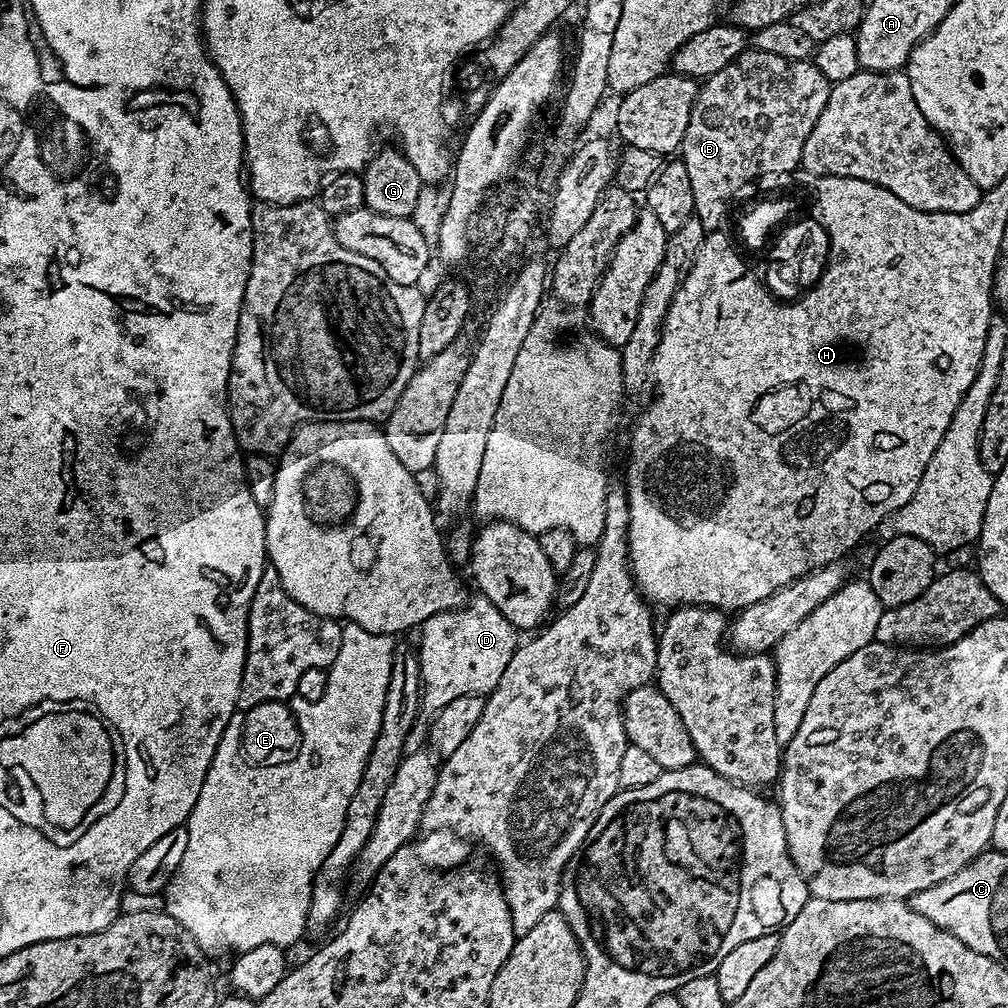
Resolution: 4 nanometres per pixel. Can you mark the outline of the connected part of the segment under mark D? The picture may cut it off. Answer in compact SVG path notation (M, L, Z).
M475 595L463 608L450 612L439 612L424 620L420 626L422 640L418 665L421 683L424 689L421 695L421 709L437 712L454 701L466 696L486 696L499 687L499 682L508 668L509 662L518 647L517 629L501 614L489 600L482 595Z

